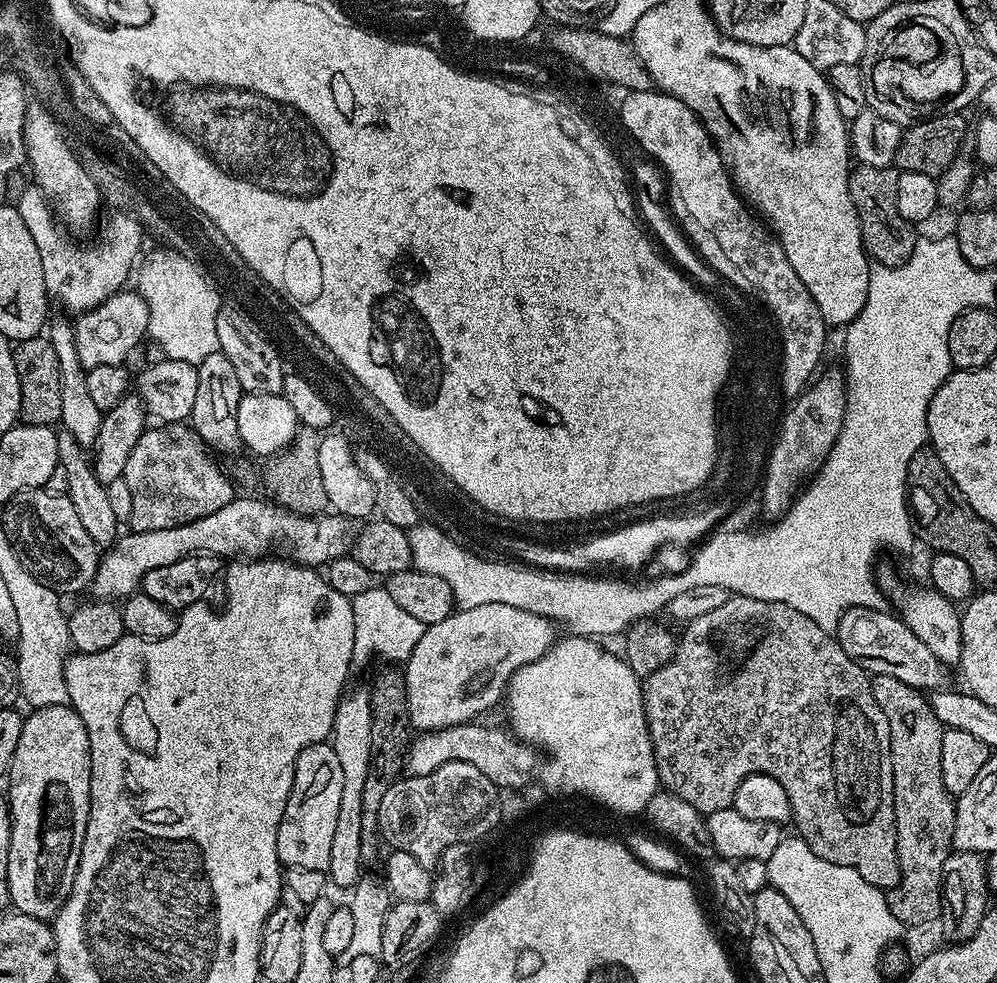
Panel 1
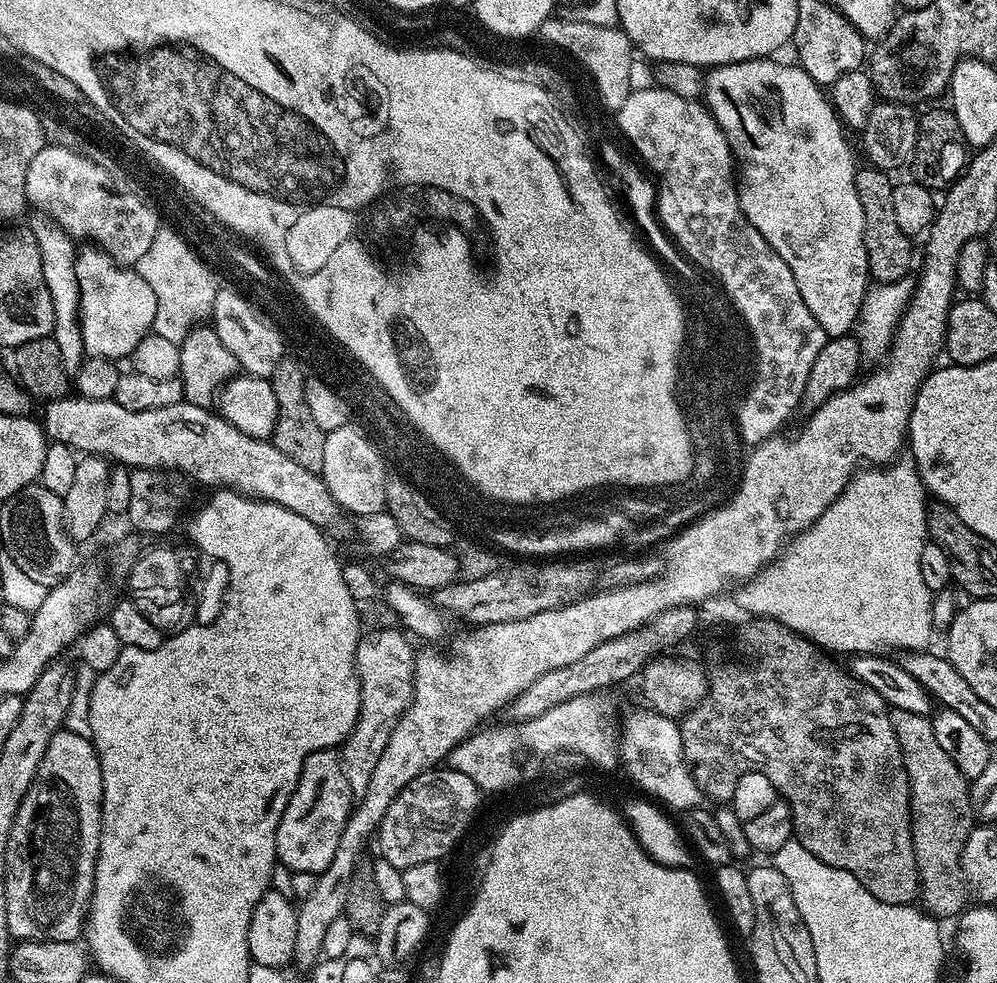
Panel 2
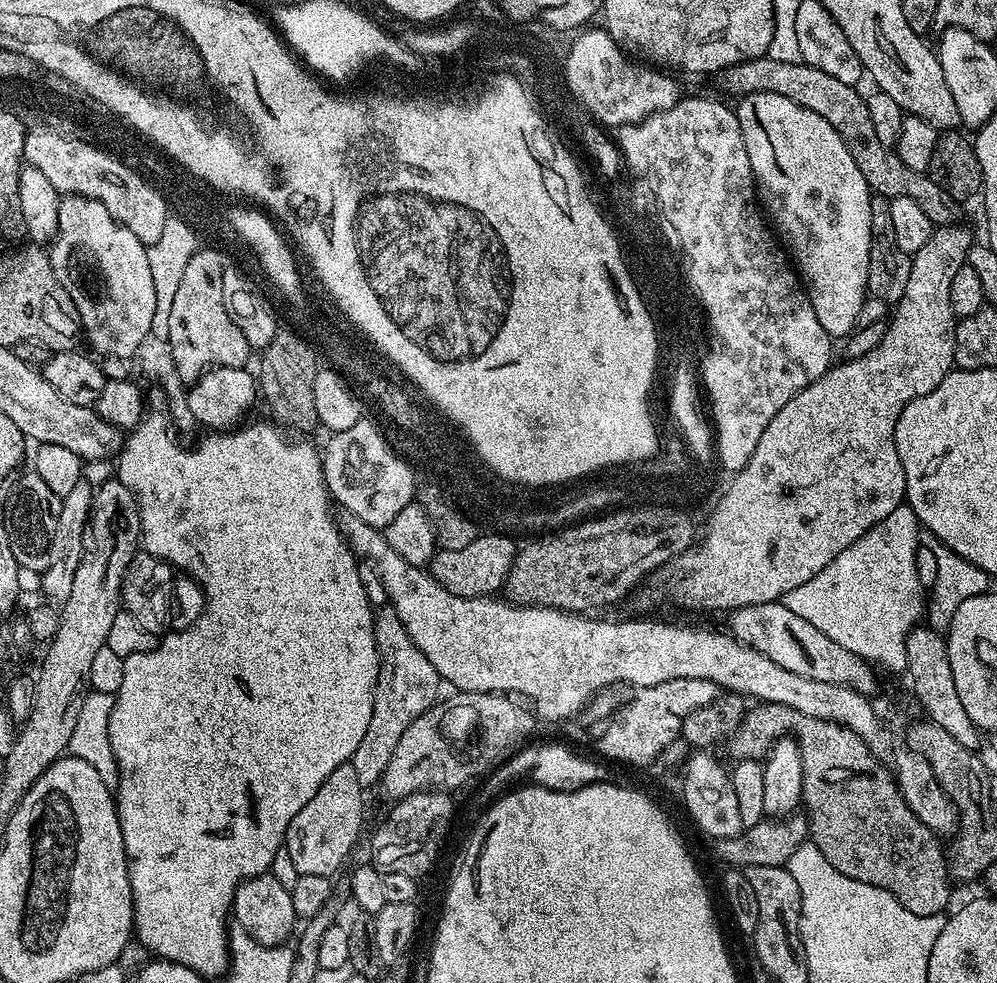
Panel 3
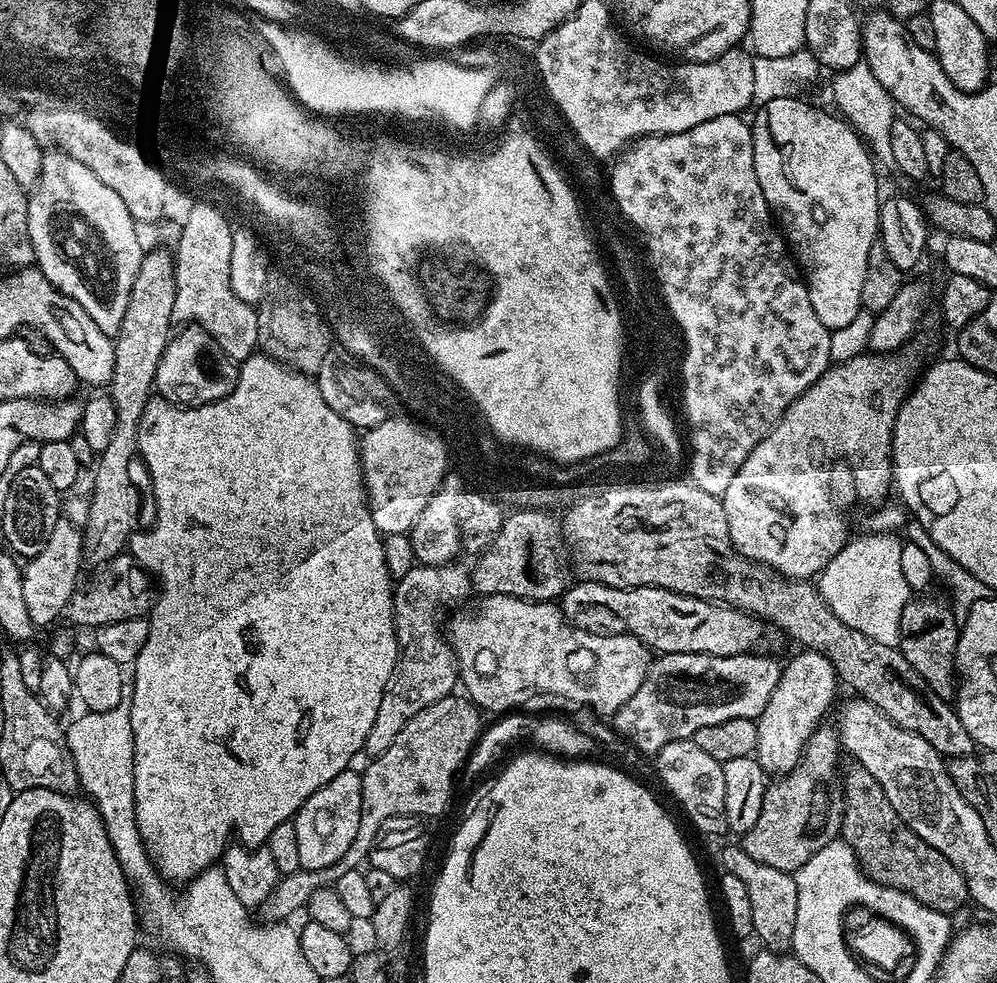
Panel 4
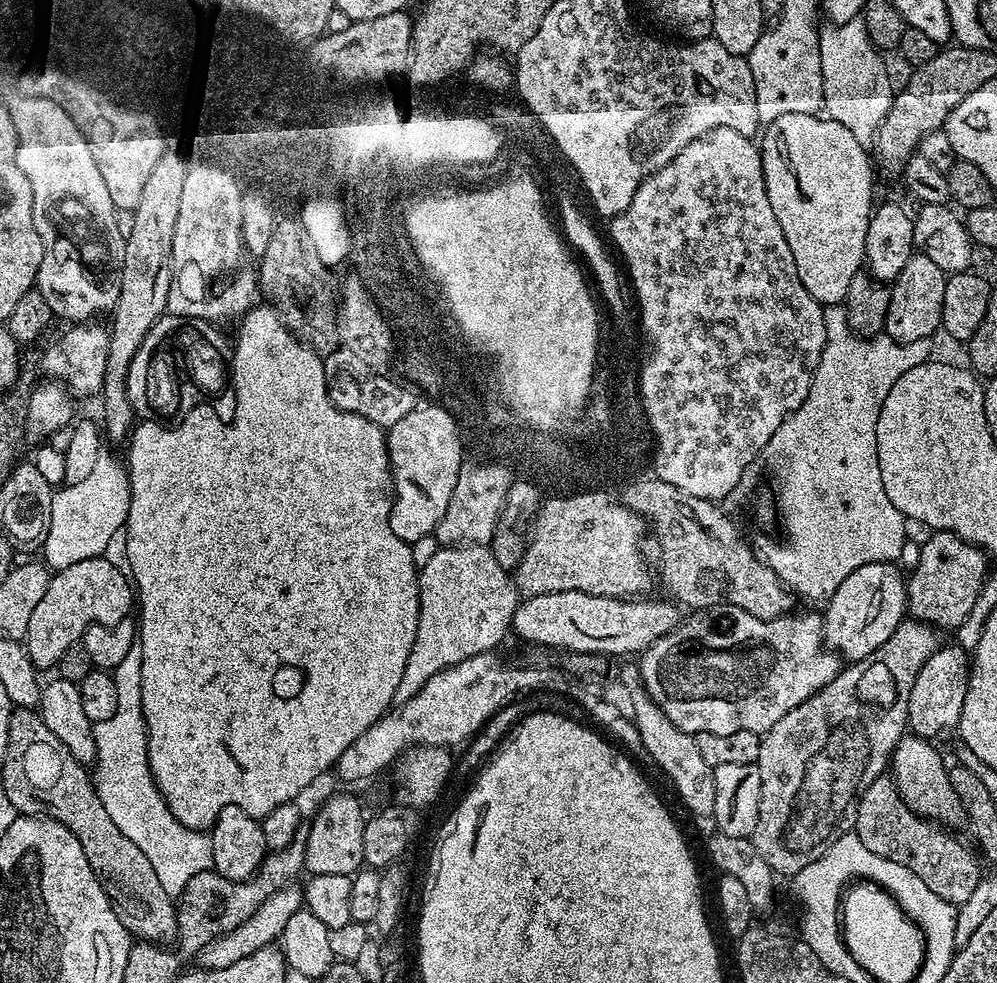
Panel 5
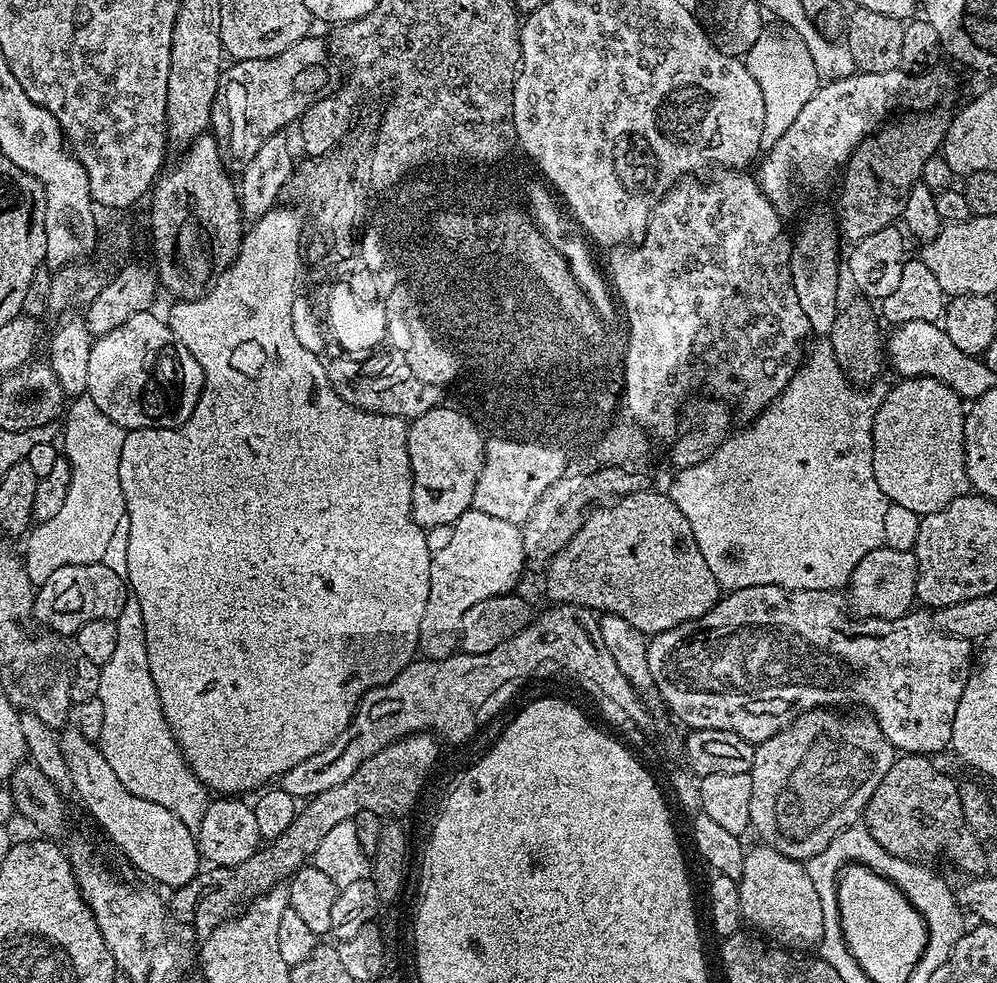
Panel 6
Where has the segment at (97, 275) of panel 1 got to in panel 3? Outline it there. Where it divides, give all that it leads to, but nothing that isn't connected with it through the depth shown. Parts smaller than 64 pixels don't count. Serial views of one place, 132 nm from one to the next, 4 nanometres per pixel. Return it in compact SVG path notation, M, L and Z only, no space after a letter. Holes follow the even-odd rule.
M32 130L24 138L24 159L27 167L42 170L47 181L62 194L79 194L102 202L102 206L106 206L106 210L110 210L113 218L122 226L129 228L145 246L158 242L158 238L161 237L162 229L164 229L164 208L160 198L156 196L155 192L152 192L152 189L146 187L148 180L143 175L134 169L127 168L121 158L111 151L107 151L95 143L75 139L71 135L47 130Z

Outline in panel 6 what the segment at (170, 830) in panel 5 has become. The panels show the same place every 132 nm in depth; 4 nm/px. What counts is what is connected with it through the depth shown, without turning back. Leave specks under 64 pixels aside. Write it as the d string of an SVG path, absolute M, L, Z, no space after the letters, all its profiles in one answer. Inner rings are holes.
M129 594L126 606L122 606L122 614L118 614L115 622L118 638L114 654L110 654L110 662L100 665L98 699L102 702L102 734L98 747L106 762L110 762L110 770L114 770L118 782L122 782L130 794L144 798L146 802L158 802L158 806L166 806L174 818L179 818L188 828L195 830L200 827L202 814L206 814L208 809L210 792L185 762L184 753L162 714L158 690L154 686L154 678L150 678L150 658L146 658L146 622L142 622L142 606L138 606L136 596Z

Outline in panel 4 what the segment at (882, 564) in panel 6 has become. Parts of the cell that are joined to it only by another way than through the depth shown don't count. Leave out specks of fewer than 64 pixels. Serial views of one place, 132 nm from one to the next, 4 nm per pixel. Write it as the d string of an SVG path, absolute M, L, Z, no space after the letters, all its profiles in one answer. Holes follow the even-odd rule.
M800 650L789 664L785 663L781 667L778 686L774 686L774 694L770 694L766 710L762 710L762 714L755 719L758 742L754 755L765 774L779 778L798 766L806 742L823 721L820 719L827 714L832 703L837 703L836 688L838 689L836 670L830 658L821 652Z

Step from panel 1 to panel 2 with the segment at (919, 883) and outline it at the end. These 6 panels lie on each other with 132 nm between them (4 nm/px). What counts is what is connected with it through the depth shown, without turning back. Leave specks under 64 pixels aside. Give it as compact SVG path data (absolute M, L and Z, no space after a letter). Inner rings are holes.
M897 708L891 709L890 715L910 782L912 841L920 879L918 900L923 911L930 916L956 918L966 908L966 889L960 859L966 838L974 827L970 781L960 773L958 766L954 766L954 762L950 762L946 750L942 750L942 745L935 740L928 716L909 714L907 710Z

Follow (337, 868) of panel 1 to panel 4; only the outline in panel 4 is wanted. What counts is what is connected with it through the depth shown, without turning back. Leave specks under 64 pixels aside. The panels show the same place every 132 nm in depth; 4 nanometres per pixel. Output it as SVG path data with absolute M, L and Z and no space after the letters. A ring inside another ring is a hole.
M460 562L443 564L442 566L413 566L402 579L395 581L392 590L392 617L396 627L396 641L400 647L400 659L396 662L396 672L392 676L388 688L382 694L382 706L378 706L378 714L374 717L374 726L370 726L370 734L366 734L366 742L362 749L363 755L368 758L378 757L389 749L402 728L424 707L438 702L447 696L453 695L458 684L458 669L456 657L452 654L452 647L448 644L445 633L442 631L440 611L455 609L463 605L468 595L473 595L472 573Z

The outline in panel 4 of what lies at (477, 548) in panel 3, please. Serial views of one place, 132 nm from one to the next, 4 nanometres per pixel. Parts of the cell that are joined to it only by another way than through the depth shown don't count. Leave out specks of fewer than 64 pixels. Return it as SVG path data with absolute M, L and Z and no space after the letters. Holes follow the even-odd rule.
M530 508L509 511L494 542L479 553L477 560L480 561L471 569L473 589L480 592L481 597L513 596L549 602L563 597L570 584L570 560L566 555L561 521L554 517L551 511Z

